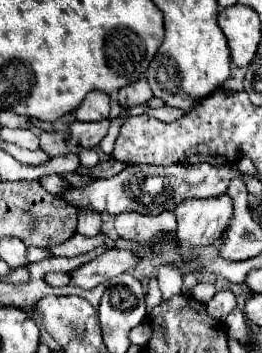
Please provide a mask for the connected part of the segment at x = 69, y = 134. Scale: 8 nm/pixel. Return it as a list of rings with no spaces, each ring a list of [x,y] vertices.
[[[109,119],[97,123],[81,123],[73,121],[65,131],[49,131],[41,135],[41,149],[49,157],[77,153],[77,149],[89,149],[99,145],[99,141],[107,135]]]

